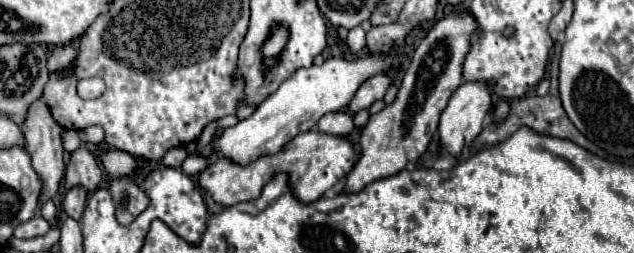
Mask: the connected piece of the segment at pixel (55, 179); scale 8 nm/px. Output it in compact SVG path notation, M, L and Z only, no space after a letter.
M37 99L35 103L31 103L31 107L27 109L25 121L21 123L21 131L25 137L25 149L31 155L33 167L39 173L41 181L43 181L43 193L41 193L41 203L49 197L53 197L59 189L65 174L65 163L63 160L63 147L61 147L61 131L63 127L59 127L59 123L55 123L55 119L51 117L49 107L45 105L43 99Z

